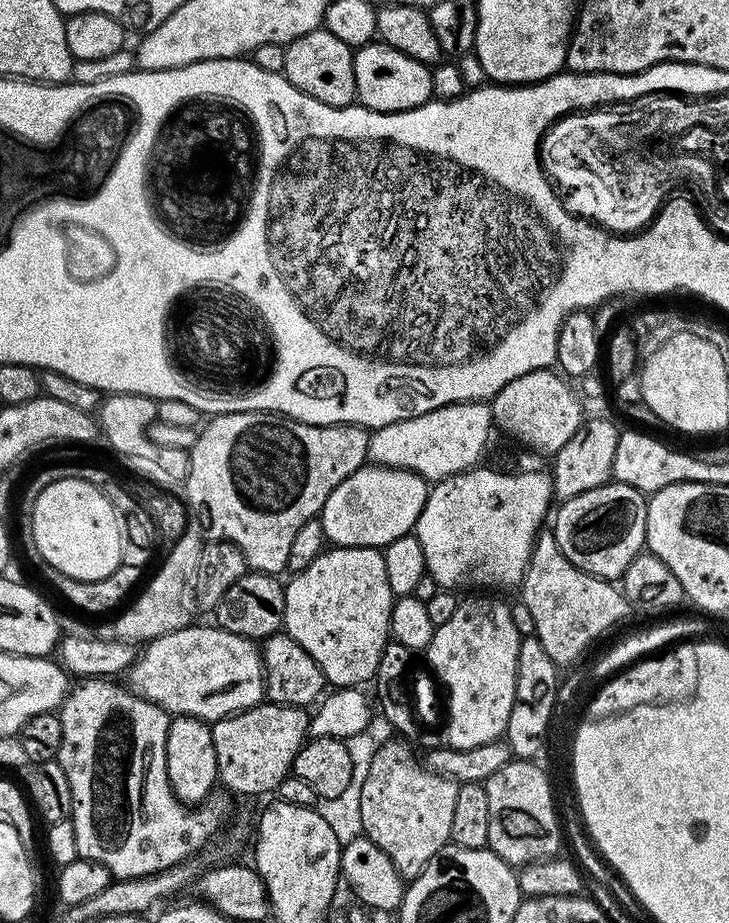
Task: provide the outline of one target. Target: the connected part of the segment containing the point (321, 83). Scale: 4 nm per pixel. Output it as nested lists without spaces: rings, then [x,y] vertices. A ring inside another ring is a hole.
[[[317,30],[287,45],[286,66],[282,74],[299,92],[326,106],[346,108],[356,100],[353,49],[329,32]]]

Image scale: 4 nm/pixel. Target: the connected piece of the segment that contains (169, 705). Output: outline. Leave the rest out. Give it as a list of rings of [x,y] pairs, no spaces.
[[[189,626],[182,630],[174,630],[170,634],[162,634],[157,640],[147,641],[146,647],[136,657],[136,663],[128,669],[126,673],[126,684],[135,695],[140,696],[143,700],[148,700],[152,704],[156,704],[159,708],[172,716],[193,716],[205,722],[215,722],[232,716],[235,712],[245,712],[248,708],[254,707],[255,704],[261,703],[265,699],[264,690],[264,662],[262,652],[253,641],[242,638],[238,634],[230,634],[225,628],[219,626],[211,626],[212,628],[195,628]]]

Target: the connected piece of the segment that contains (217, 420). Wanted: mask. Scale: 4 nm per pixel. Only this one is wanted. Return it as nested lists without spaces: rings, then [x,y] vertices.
[[[222,412],[219,416],[211,417],[207,422],[208,425],[205,423],[199,429],[194,446],[188,453],[190,470],[182,485],[182,496],[195,527],[199,528],[209,541],[224,541],[238,546],[249,569],[269,574],[280,574],[280,571],[283,573],[288,567],[290,546],[294,542],[298,530],[302,530],[302,526],[306,526],[306,522],[319,517],[322,506],[326,506],[326,498],[330,498],[330,494],[334,494],[334,490],[339,484],[346,482],[346,478],[350,478],[350,474],[365,467],[368,460],[369,429],[362,428],[358,424],[307,424],[292,420],[288,416],[277,416],[275,412]]]

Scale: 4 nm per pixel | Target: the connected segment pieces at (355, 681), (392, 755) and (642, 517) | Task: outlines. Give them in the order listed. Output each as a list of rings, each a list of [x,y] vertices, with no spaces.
[[[329,547],[304,572],[295,573],[292,581],[284,584],[286,610],[284,611],[283,631],[322,670],[325,681],[337,689],[356,688],[371,681],[378,670],[378,658],[390,642],[392,626],[392,606],[394,597],[390,582],[386,582],[386,562],[383,551],[379,548],[337,548]]]
[[[392,738],[374,754],[369,778],[362,787],[361,814],[363,835],[388,855],[401,876],[415,878],[452,839],[450,825],[460,785],[436,775],[421,761],[419,764],[408,744]]]
[[[609,482],[565,500],[559,507],[554,512],[556,545],[582,571],[616,582],[630,562],[645,551],[648,502],[645,493],[634,486]]]

